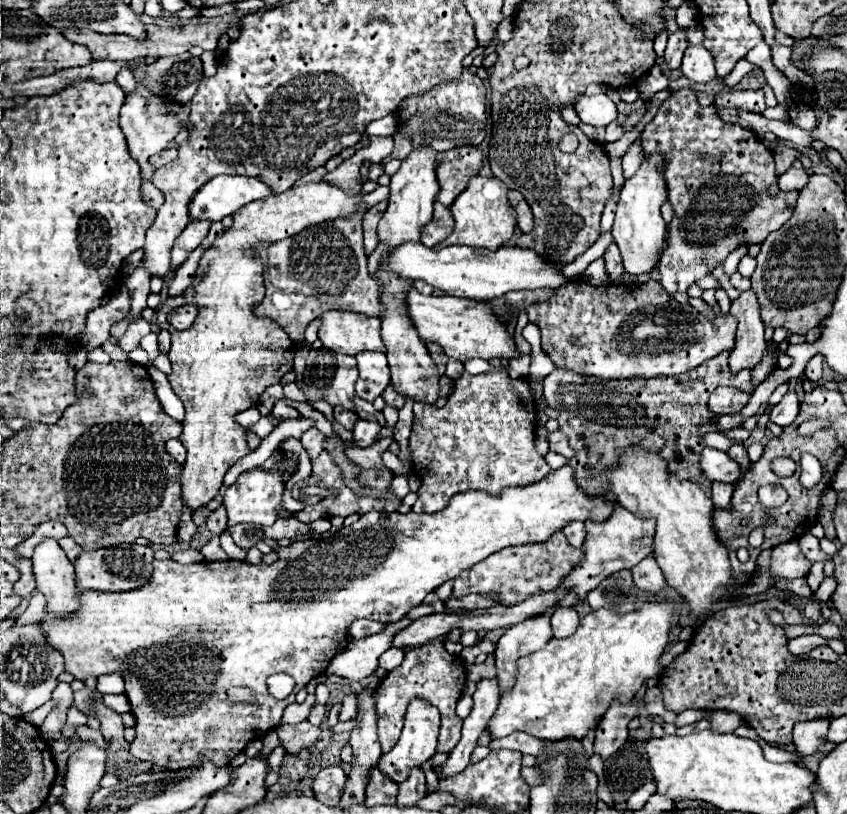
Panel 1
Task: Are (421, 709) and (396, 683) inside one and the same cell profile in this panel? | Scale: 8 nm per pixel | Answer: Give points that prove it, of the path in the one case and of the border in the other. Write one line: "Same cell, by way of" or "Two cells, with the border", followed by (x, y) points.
Two cells, with the border (383, 753), (389, 752), (400, 739), (405, 709), (407, 709), (409, 701), (417, 697), (429, 700), (440, 711), (441, 728), (437, 741), (437, 752)

